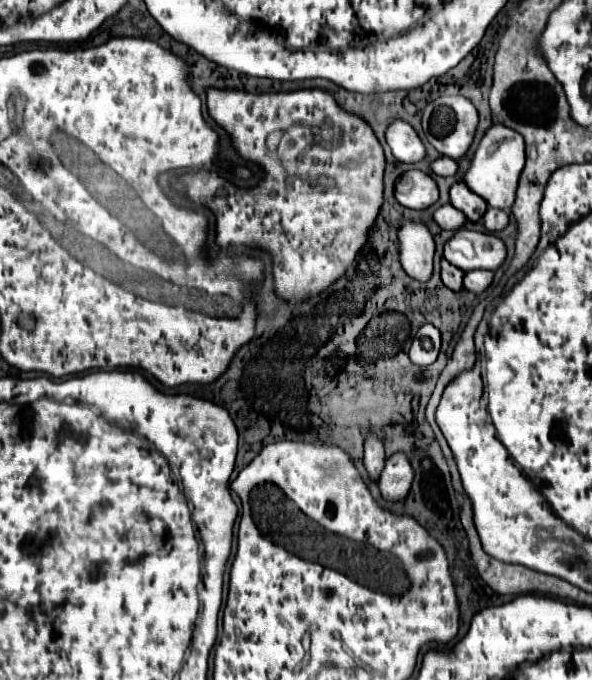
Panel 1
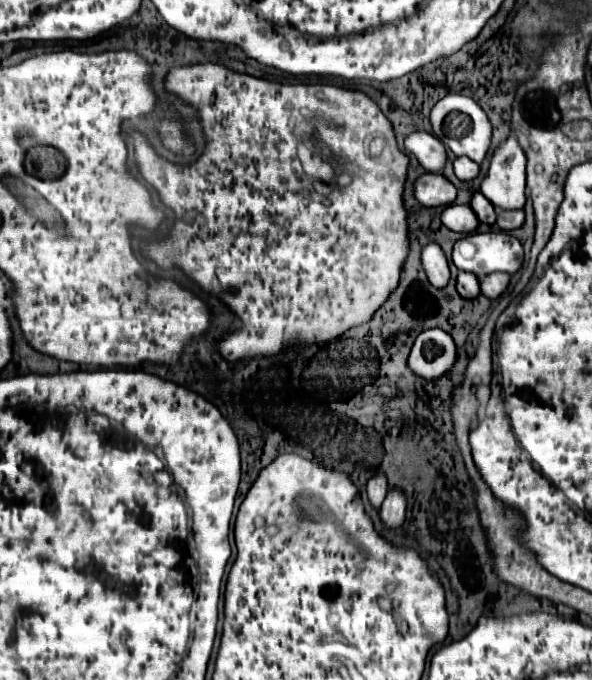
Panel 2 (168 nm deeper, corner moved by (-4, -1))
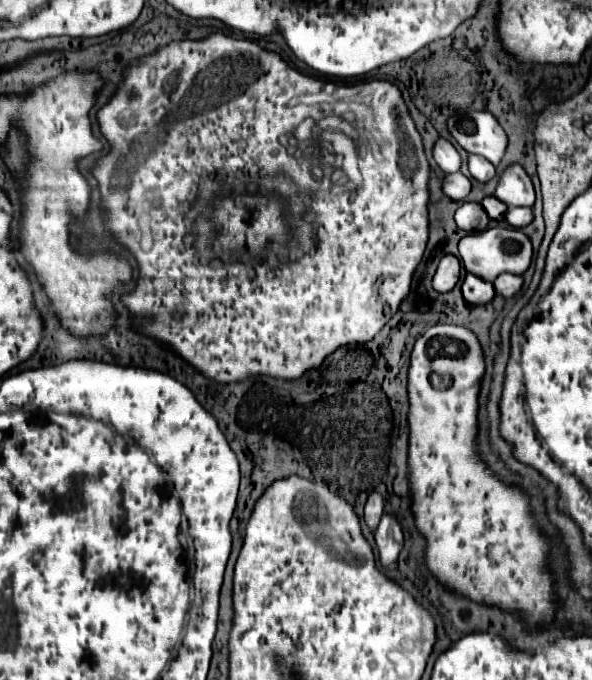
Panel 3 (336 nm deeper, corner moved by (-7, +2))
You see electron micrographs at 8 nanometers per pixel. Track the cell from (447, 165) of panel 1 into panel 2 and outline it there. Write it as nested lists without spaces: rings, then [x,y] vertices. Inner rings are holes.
[[[458,157],[458,159],[454,161],[454,173],[456,173],[458,179],[470,181],[470,179],[474,179],[474,177],[480,173],[480,167],[478,167],[478,163],[474,163],[474,161],[468,159],[468,157]]]

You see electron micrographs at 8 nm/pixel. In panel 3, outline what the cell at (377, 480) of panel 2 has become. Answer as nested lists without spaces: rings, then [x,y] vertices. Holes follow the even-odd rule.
[[[373,492],[367,498],[367,504],[365,504],[365,522],[371,530],[377,528],[377,524],[381,520],[381,514],[383,514],[383,498],[377,492]]]

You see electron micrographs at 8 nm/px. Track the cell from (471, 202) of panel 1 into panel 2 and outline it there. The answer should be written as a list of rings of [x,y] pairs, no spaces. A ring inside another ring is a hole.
[[[476,193],[470,201],[470,207],[474,209],[474,213],[478,215],[478,219],[482,223],[488,223],[488,225],[494,225],[496,223],[496,211],[494,211],[494,205],[482,195],[482,193]]]

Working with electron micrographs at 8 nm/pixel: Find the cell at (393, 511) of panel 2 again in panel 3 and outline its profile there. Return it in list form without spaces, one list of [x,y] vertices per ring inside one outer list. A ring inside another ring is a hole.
[[[383,514],[381,522],[375,530],[375,542],[379,546],[381,564],[391,566],[403,548],[403,532],[393,514]]]

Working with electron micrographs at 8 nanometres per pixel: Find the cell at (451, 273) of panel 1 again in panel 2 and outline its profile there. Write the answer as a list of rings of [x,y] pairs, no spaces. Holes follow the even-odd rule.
[[[460,273],[456,289],[462,299],[476,299],[480,295],[480,283],[478,277],[472,273]]]

